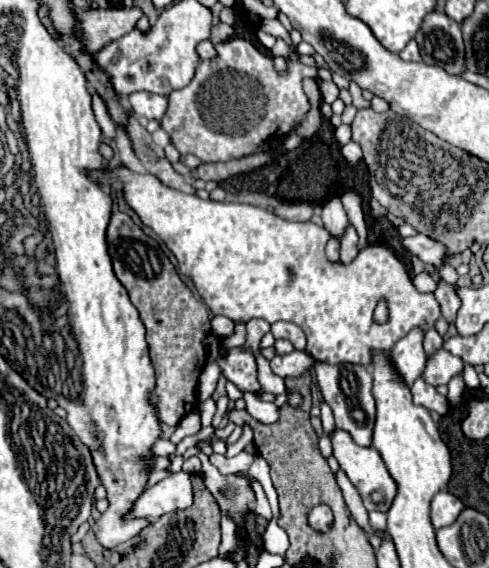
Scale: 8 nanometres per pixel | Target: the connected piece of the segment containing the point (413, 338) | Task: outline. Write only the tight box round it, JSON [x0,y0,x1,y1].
[390,328,426,386]

